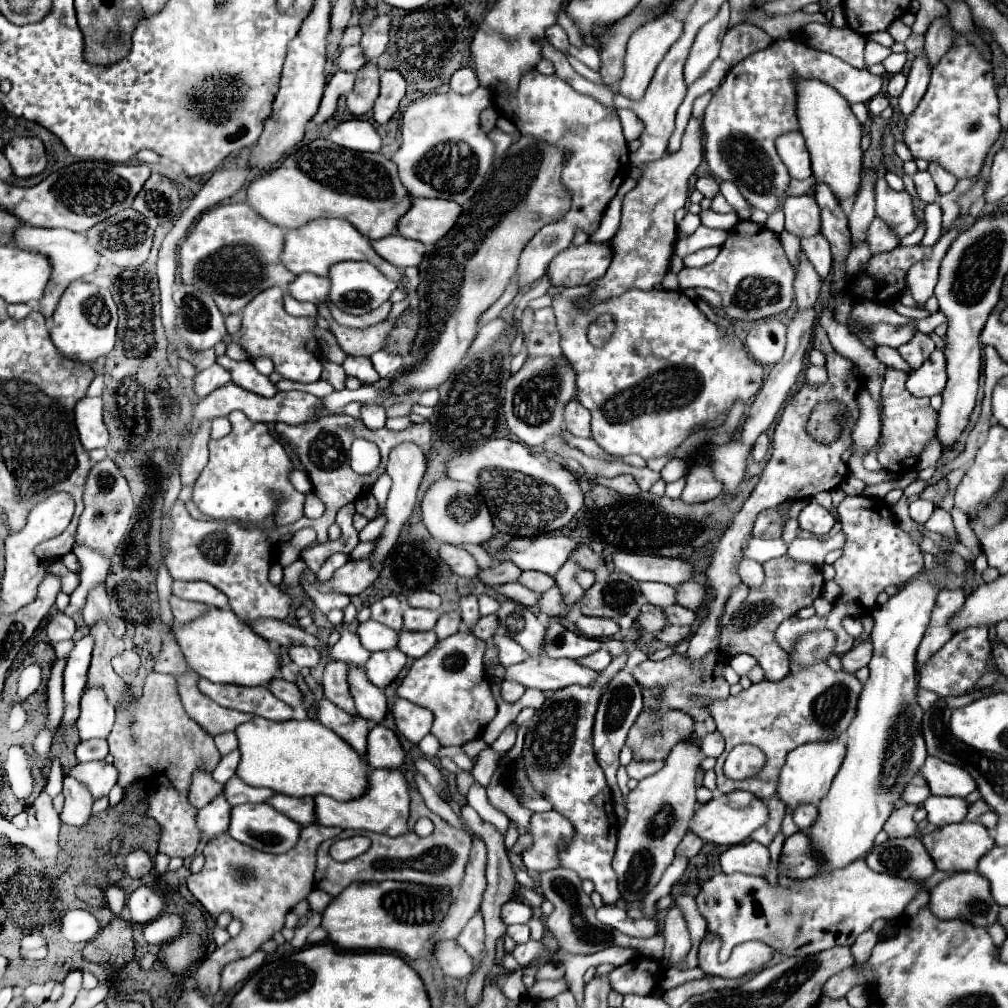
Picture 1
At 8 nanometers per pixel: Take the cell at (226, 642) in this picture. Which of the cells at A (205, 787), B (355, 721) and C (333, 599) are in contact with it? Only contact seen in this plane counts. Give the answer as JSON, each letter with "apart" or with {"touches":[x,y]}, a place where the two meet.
{"A":"apart","B":"apart","C":"apart"}

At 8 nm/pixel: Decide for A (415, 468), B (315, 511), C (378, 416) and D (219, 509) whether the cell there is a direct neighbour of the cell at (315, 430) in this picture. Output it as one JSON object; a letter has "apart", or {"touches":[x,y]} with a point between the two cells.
{"A":{"touches":[399,444]},"B":{"touches":[322,502]},"C":{"touches":[370,428]},"D":{"touches":[283,524]}}

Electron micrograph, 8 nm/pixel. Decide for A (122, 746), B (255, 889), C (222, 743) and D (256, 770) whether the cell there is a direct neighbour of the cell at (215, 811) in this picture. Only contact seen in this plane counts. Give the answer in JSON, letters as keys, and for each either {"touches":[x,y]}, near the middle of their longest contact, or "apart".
{"A":{"touches":[196,825]},"B":{"touches":[217,836]},"C":"apart","D":"apart"}

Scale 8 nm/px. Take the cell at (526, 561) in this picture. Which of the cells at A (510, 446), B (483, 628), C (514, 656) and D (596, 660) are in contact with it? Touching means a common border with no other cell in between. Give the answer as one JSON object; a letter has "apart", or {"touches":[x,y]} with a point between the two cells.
{"A":{"touches":[531,536]},"B":"apart","C":"apart","D":"apart"}

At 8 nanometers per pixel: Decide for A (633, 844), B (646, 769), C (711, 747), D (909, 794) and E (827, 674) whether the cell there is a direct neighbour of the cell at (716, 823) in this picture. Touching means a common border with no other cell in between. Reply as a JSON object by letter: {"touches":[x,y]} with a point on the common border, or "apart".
{"A":{"touches":[690,820]},"B":"apart","C":"apart","D":"apart","E":{"touches":[758,798]}}

